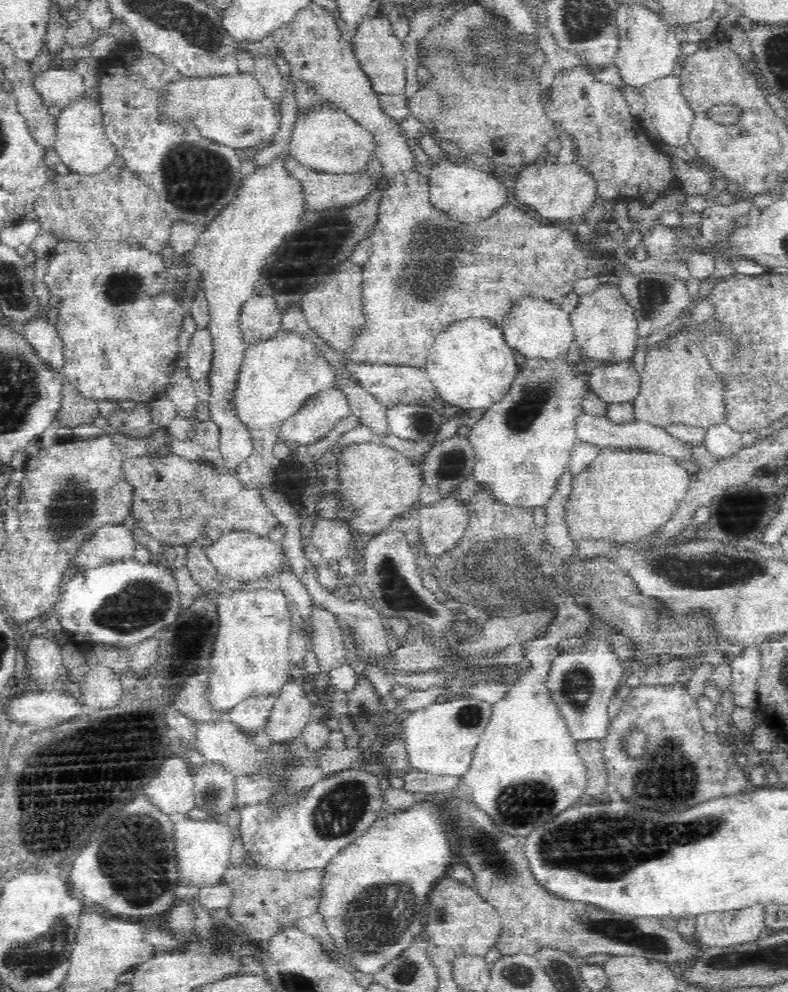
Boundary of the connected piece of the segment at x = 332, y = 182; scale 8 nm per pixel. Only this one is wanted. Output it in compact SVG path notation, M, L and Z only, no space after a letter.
M288 154L286 155L286 166L302 181L308 211L347 210L360 204L370 192L375 190L374 180L366 168L349 173L327 173L304 166Z

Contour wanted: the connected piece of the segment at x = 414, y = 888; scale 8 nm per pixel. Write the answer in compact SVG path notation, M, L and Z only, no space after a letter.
M432 799L426 801L418 801L414 805L405 811L396 810L395 813L388 814L387 816L378 817L366 831L366 834L356 837L356 840L350 842L350 846L344 846L338 854L334 854L332 860L328 860L328 866L321 869L320 874L320 902L318 902L318 913L324 920L324 927L326 933L328 933L333 939L334 944L338 948L339 952L348 959L349 966L352 970L366 972L367 974L376 975L388 962L392 962L394 958L413 942L413 937L418 935L422 930L424 923L425 906L427 904L427 898L430 894L431 888L440 880L446 876L445 870L447 864L454 857L452 852L451 843L447 840L447 834L445 834L444 820L439 820L439 809L436 807L436 803Z

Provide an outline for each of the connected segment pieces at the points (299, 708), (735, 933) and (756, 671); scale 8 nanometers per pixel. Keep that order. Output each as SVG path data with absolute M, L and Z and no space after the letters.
M291 679L286 681L277 690L272 710L261 730L273 741L301 738L312 714L312 700L303 684Z
M753 903L752 906L741 907L736 910L722 910L698 914L696 916L696 937L703 943L702 946L726 946L753 942L767 932L765 913L764 904Z
M757 646L746 647L742 656L731 662L732 678L729 684L734 706L756 708L758 702L757 682L761 675L761 662Z

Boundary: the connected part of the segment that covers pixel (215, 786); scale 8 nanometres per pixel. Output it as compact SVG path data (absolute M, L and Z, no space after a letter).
M208 759L193 771L196 806L210 814L227 814L233 804L234 775Z

